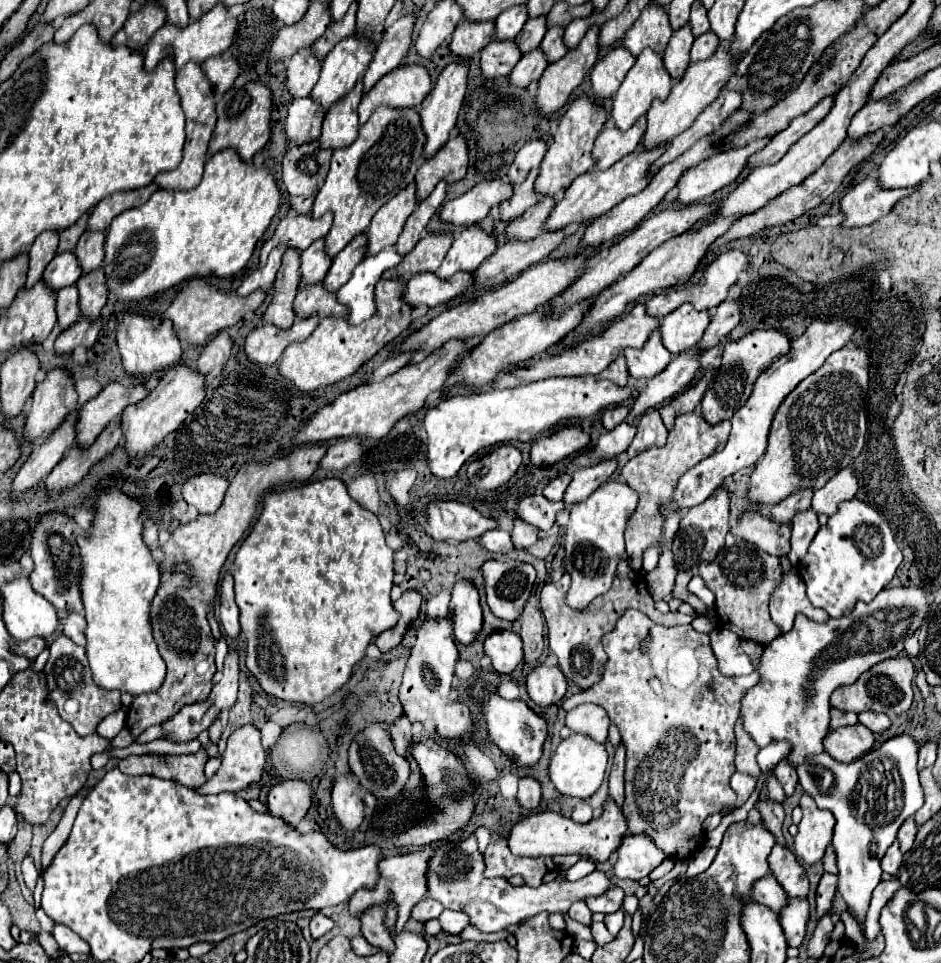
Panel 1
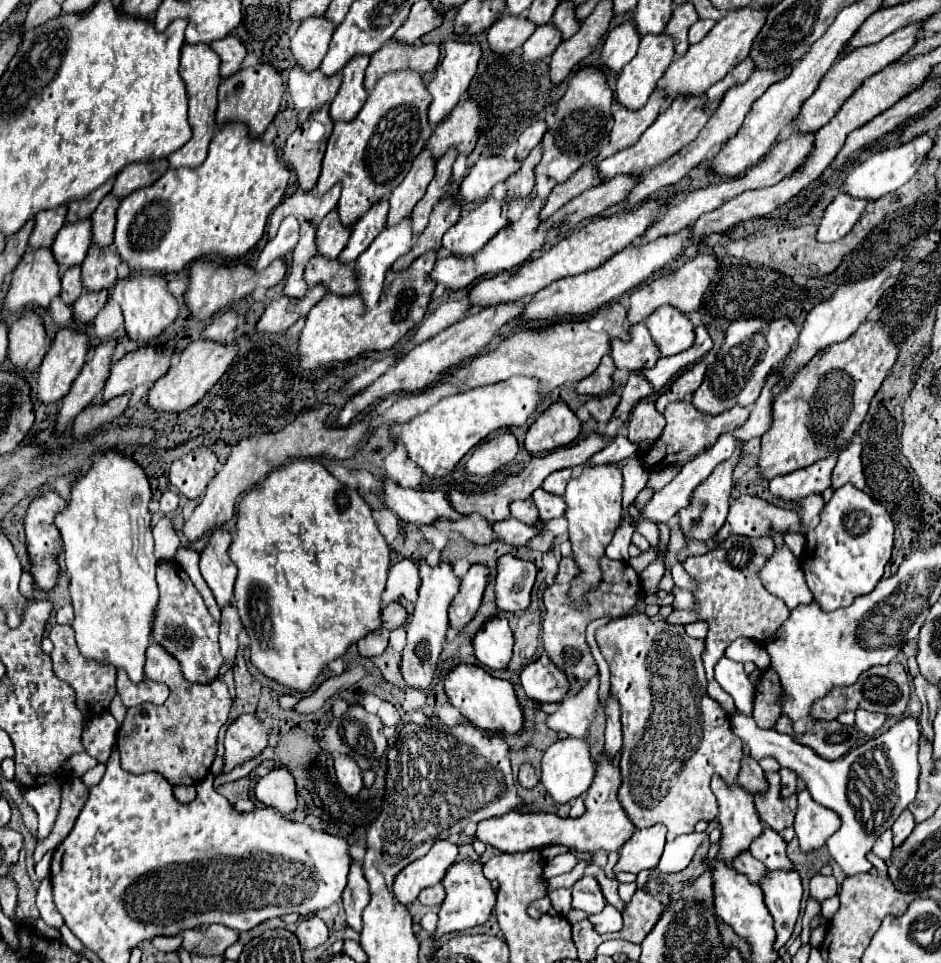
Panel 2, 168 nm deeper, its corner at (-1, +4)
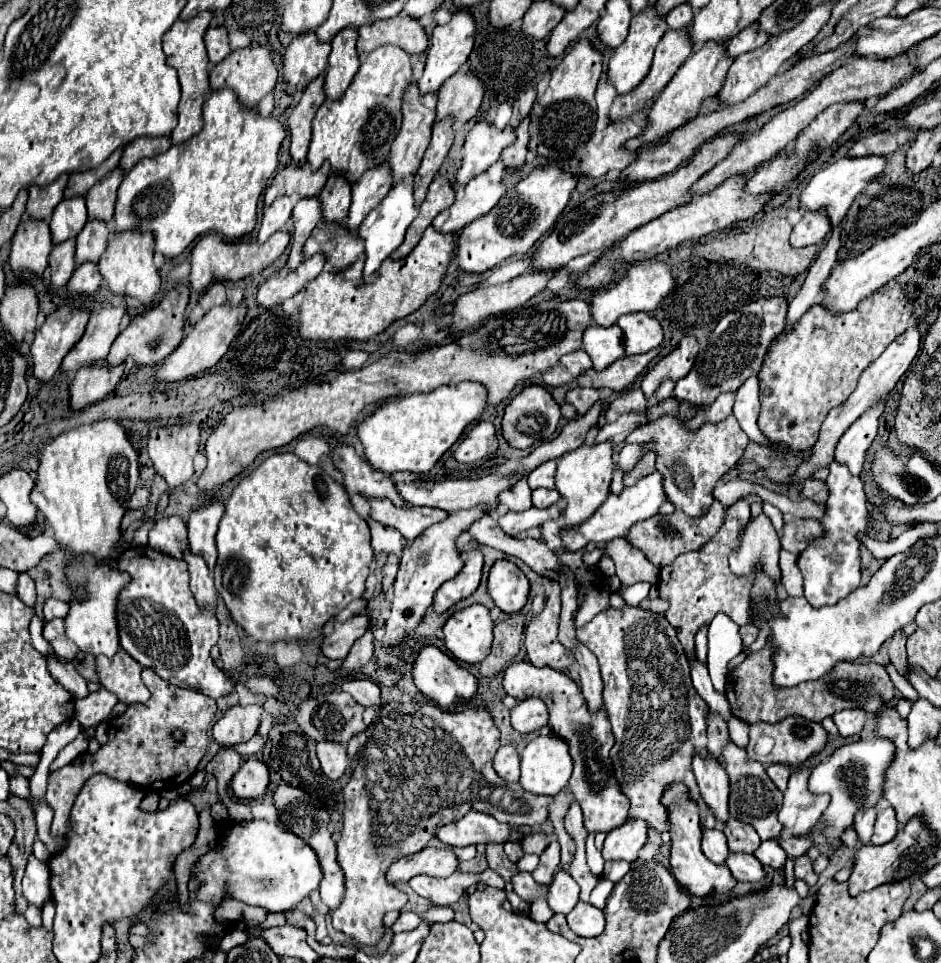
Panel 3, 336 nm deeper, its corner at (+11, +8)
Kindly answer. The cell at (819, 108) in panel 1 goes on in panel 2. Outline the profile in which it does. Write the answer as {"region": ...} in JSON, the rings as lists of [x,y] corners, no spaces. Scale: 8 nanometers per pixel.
{"region":[[[921,22],[911,24],[907,28],[901,28],[899,32],[893,32],[891,36],[887,36],[885,40],[877,42],[877,44],[871,44],[871,46],[863,46],[863,48],[857,48],[855,52],[849,52],[849,56],[837,60],[831,70],[823,76],[817,92],[801,106],[801,120],[797,122],[793,134],[805,134],[805,132],[817,132],[821,126],[825,126],[835,114],[837,110],[845,104],[845,100],[863,84],[865,78],[877,74],[879,70],[883,70],[885,66],[889,66],[891,62],[897,62],[901,56],[905,56],[911,46],[915,44],[915,40],[923,34],[921,30]]]}

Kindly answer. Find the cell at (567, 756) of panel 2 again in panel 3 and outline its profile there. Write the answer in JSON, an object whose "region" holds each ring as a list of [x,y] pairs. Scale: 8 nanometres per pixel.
{"region":[[[555,734],[539,736],[529,742],[521,754],[521,786],[527,792],[555,796],[563,788],[573,772],[573,760],[569,746]]]}

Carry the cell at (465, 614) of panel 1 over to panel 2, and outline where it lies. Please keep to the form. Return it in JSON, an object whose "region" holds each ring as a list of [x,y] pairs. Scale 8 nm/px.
{"region":[[[473,564],[469,572],[461,578],[461,590],[449,606],[449,624],[453,628],[461,630],[465,624],[471,622],[471,618],[479,610],[487,582],[489,582],[489,568],[485,564]]]}

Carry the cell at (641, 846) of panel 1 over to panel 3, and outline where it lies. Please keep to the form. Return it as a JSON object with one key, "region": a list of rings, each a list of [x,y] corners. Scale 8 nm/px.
{"region":[[[627,820],[623,826],[607,834],[603,846],[603,858],[635,862],[639,850],[647,840],[647,830],[649,826],[645,820]]]}

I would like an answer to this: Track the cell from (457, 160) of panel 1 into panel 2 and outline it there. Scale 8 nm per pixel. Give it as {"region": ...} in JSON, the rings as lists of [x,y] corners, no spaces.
{"region":[[[473,98],[459,102],[457,108],[453,108],[453,112],[435,126],[433,136],[427,142],[433,156],[439,158],[449,148],[457,148],[459,154],[469,154],[477,142],[479,120],[479,106]]]}

